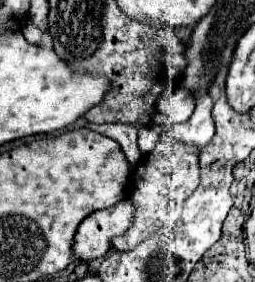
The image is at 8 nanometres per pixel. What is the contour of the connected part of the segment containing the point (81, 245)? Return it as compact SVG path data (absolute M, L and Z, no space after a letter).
M130 197L122 199L114 207L94 211L94 215L88 215L76 231L74 253L84 261L92 261L96 257L106 255L112 239L124 235L130 229L132 221L134 205L130 203Z

